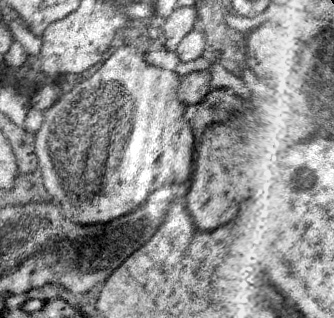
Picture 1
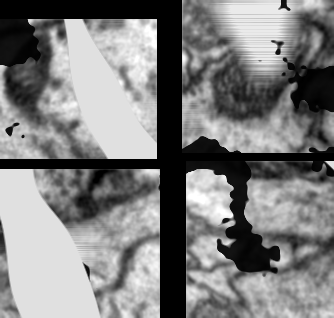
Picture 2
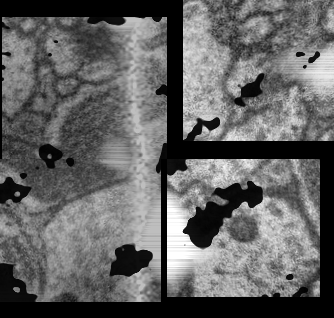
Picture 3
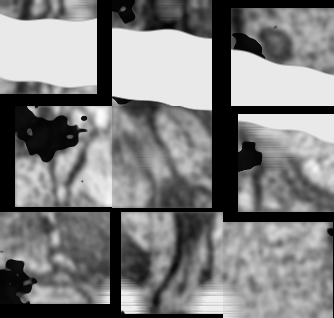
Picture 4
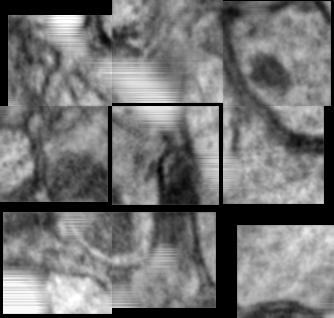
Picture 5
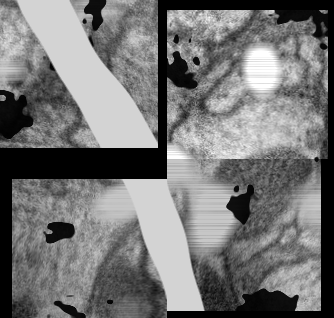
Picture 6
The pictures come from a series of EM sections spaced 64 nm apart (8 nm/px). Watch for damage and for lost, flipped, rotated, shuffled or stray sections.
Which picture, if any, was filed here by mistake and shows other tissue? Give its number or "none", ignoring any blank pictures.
2

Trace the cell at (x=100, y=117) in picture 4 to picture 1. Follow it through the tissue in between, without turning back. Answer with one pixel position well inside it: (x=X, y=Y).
(x=190, y=48)

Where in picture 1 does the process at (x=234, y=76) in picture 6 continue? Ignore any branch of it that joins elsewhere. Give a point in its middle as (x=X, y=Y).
(x=195, y=85)

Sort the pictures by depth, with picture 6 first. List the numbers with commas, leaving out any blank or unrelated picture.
6, 3, 1, 5, 4

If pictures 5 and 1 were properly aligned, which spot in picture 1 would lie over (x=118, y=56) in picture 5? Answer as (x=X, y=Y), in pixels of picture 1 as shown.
(x=229, y=67)

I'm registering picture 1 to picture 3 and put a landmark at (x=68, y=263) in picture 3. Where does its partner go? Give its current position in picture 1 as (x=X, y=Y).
(x=131, y=317)

